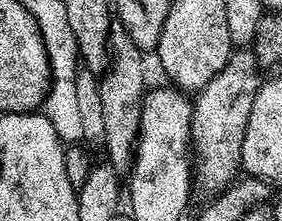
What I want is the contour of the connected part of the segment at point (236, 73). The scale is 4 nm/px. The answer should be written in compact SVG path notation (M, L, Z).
M250 49L233 50L230 61L222 65L222 73L195 96L192 103L190 147L194 152L194 179L204 191L219 193L237 178L242 137L246 137L246 121L254 109L254 97L262 82L262 68Z

